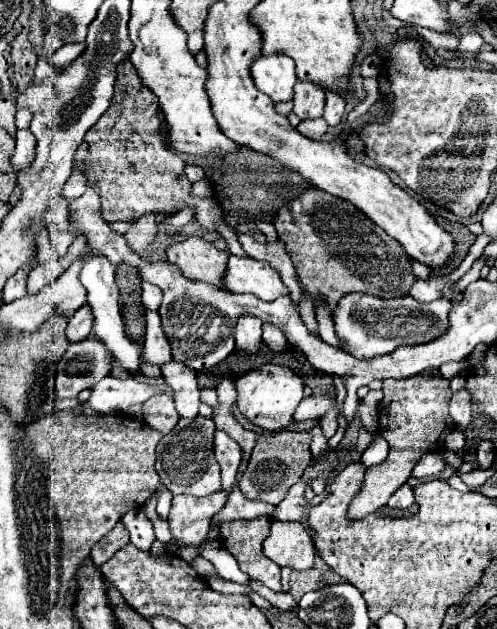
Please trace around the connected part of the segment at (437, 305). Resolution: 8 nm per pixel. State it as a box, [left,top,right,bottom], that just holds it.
[334,294,450,360]

